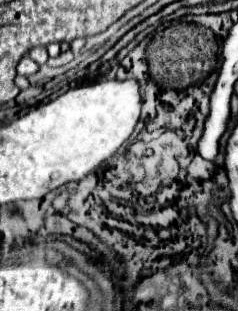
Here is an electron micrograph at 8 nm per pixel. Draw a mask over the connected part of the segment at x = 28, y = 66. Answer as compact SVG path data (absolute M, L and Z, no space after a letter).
M26 54L26 56L22 56L22 60L18 62L16 70L18 70L18 74L20 74L20 76L30 76L30 74L38 72L38 64L36 64L36 62Z

